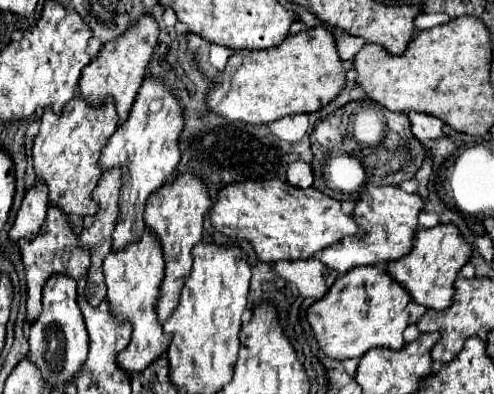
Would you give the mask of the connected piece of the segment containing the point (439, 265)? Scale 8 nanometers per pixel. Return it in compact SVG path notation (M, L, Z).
M441 223L431 229L419 229L413 251L397 261L391 261L387 265L387 271L399 285L403 285L411 293L415 303L419 303L427 309L443 311L453 301L457 273L469 261L471 253L473 253L473 247L463 239L457 225Z

